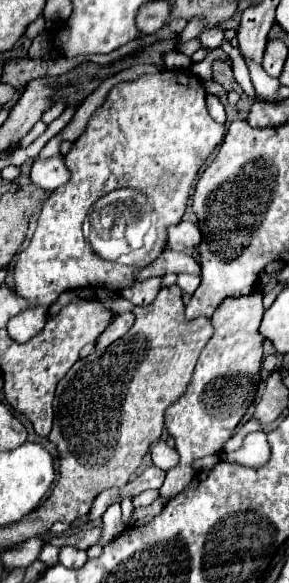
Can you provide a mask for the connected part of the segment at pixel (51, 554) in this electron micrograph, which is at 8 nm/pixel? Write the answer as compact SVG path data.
M47 543L47 545L43 545L43 549L41 549L41 553L39 553L39 559L49 567L53 561L57 561L57 555L59 555L59 549Z

